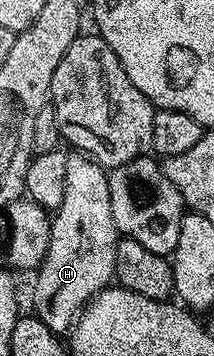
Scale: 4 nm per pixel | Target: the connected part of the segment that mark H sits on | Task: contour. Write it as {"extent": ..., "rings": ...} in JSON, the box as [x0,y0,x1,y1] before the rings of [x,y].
{"extent":[32,154,118,332],"rings":[[[67,154],[67,186],[63,189],[63,205],[52,212],[47,232],[49,244],[46,247],[44,244],[43,258],[36,268],[37,280],[33,283],[32,310],[37,319],[47,325],[47,329],[68,332],[77,322],[81,310],[104,287],[114,282],[118,238],[115,217],[111,217],[111,189],[106,168],[100,167],[88,154]]]}

